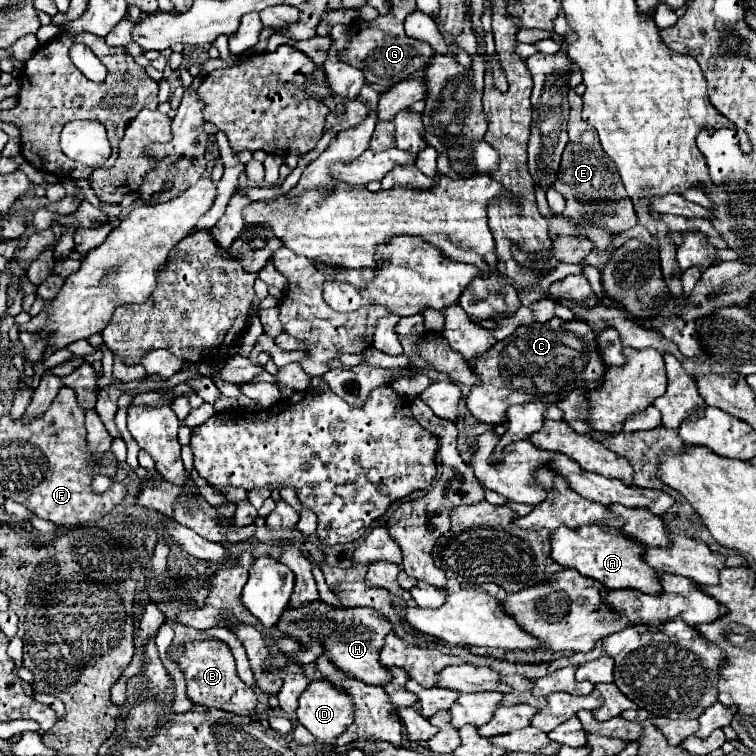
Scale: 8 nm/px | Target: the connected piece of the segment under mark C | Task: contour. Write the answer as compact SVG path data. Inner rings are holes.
M557 317L549 319L547 323L533 323L533 325L517 327L515 333L511 333L507 339L497 341L483 357L477 357L471 367L481 383L471 387L471 393L465 399L465 403L475 419L489 423L489 425L505 423L505 419L507 419L505 411L509 405L531 403L531 401L557 403L577 387L597 389L601 385L603 373L607 369L603 365L603 361L599 361L599 355L595 353L595 331L581 319L561 321Z

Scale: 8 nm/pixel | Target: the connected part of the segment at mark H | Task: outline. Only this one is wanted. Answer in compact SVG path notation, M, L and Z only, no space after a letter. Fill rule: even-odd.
M317 599L309 605L287 607L275 627L281 635L287 635L301 645L319 641L325 649L323 655L353 679L359 679L367 685L385 685L391 681L391 673L387 673L387 669L379 663L379 651L383 647L385 635L391 633L393 627L371 607L333 607Z

